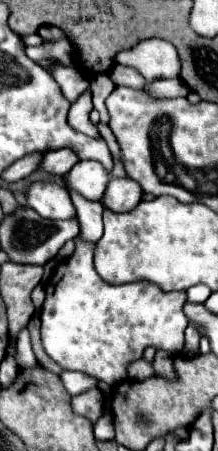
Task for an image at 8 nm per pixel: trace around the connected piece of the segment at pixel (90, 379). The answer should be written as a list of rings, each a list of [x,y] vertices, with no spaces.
[[[63,372],[61,378],[65,382],[67,392],[71,392],[71,396],[81,394],[89,388],[97,388],[97,384],[99,384],[99,380],[95,376],[89,376],[85,372]]]

